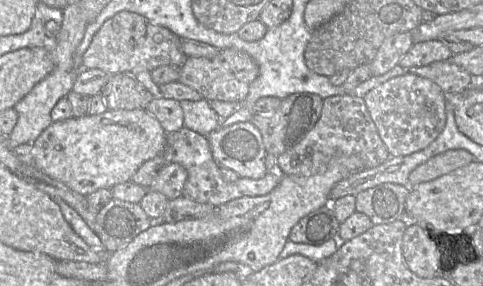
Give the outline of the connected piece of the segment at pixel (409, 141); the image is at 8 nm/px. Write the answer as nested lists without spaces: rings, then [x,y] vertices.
[[[407,72],[373,88],[363,99],[390,156],[405,156],[425,149],[443,131],[444,96],[444,91],[433,81]]]

